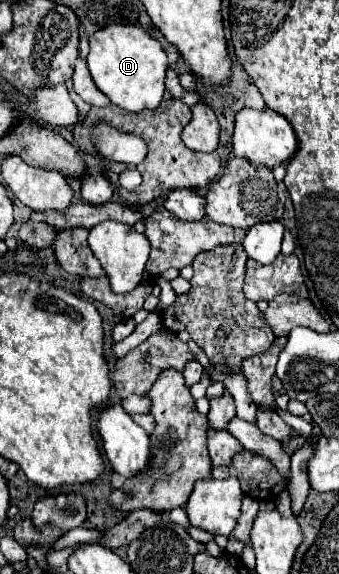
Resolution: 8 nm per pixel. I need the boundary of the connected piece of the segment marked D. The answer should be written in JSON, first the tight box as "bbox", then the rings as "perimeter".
{"bbox":[88,24,170,112],"perimeter":[[[110,24],[110,26],[104,26],[102,30],[98,30],[90,36],[88,70],[92,74],[92,80],[112,100],[112,104],[116,104],[120,108],[126,108],[130,112],[140,112],[140,110],[146,110],[146,108],[154,110],[156,106],[160,106],[162,96],[164,96],[164,80],[166,80],[168,68],[170,68],[170,62],[168,62],[166,52],[162,50],[162,44],[138,26]]]}

